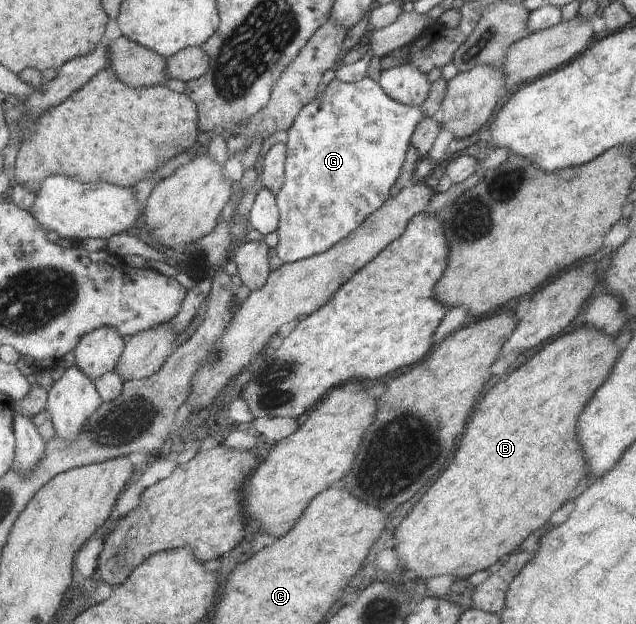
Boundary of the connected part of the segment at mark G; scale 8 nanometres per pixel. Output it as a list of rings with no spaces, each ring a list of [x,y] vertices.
[[[365,76],[355,83],[345,83],[339,79],[326,80],[325,90],[319,98],[315,99],[313,103],[303,107],[298,118],[295,119],[294,126],[288,131],[288,155],[286,159],[286,177],[283,189],[277,195],[277,203],[280,209],[280,226],[277,231],[279,243],[275,247],[278,257],[283,261],[283,264],[295,263],[314,255],[319,255],[329,251],[331,247],[337,245],[351,233],[362,225],[366,218],[369,218],[375,210],[385,205],[389,201],[390,191],[393,189],[393,183],[397,181],[397,175],[401,173],[402,163],[405,161],[405,151],[409,147],[409,137],[411,137],[415,124],[423,118],[423,113],[419,106],[407,107],[398,100],[391,99],[382,87],[377,85],[377,82]]]

